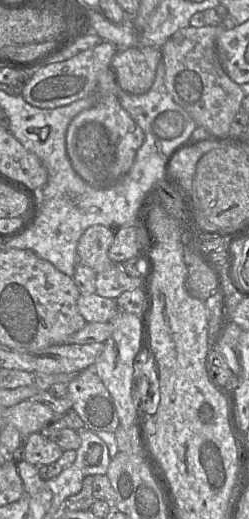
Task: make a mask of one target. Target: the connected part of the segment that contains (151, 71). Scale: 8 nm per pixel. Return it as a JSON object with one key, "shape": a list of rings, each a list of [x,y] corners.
{"shape":[[[136,46],[118,49],[112,59],[111,68],[122,90],[141,95],[152,87],[161,60],[160,48]]]}

